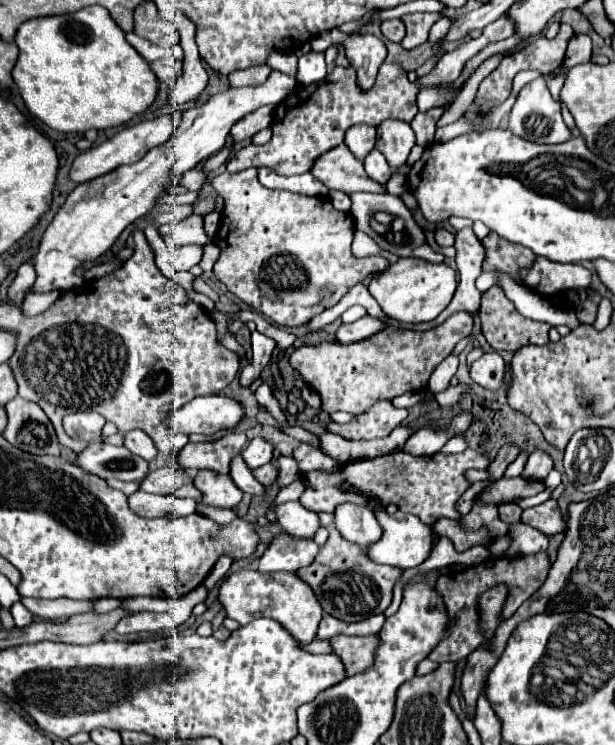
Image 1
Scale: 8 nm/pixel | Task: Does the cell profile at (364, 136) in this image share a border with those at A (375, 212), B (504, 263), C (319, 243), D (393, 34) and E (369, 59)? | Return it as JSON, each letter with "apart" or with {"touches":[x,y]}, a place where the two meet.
{"A":"apart","B":"apart","C":"apart","D":"apart","E":"apart"}

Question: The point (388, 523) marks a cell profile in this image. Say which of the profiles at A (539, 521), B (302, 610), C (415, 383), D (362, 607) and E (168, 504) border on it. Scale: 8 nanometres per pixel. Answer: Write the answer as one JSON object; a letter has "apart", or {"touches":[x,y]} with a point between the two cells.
{"A":"apart","B":"apart","C":"apart","D":{"touches":[371,559]},"E":"apart"}

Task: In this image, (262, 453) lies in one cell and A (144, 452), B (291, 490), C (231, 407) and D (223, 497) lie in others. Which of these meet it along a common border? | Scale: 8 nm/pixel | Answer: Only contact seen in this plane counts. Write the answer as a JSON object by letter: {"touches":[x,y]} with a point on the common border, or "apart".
{"A":"apart","B":"apart","C":"apart","D":"apart"}

